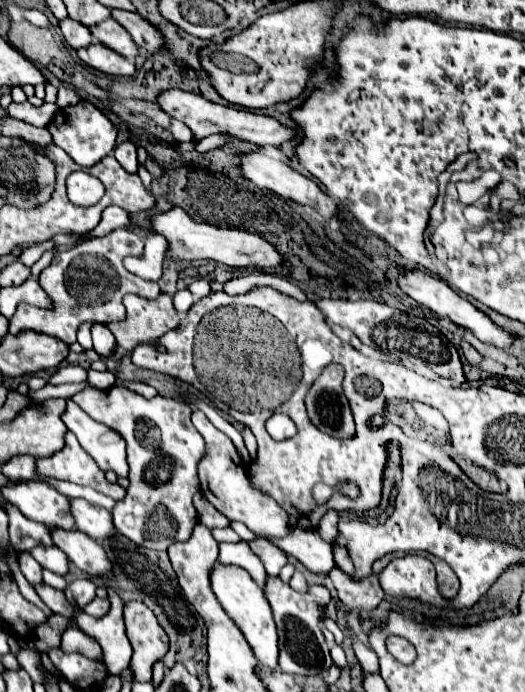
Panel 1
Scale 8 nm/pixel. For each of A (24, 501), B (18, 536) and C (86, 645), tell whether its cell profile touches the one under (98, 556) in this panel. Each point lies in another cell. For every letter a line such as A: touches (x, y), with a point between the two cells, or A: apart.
A: touches (62, 528)
B: touches (50, 535)
C: apart

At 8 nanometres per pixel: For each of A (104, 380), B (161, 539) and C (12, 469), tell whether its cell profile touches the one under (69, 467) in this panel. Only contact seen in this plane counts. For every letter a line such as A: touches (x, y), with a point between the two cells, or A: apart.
A: apart
B: touches (124, 495)
C: touches (36, 470)

